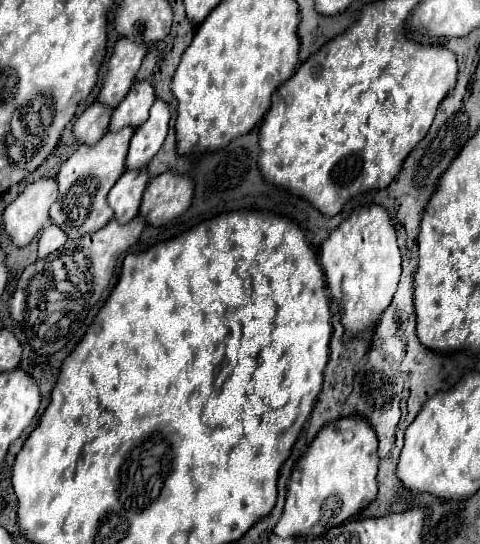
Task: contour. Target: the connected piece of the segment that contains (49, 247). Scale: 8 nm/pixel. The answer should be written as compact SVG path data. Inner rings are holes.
M48 225L42 235L40 235L40 243L38 243L38 257L44 259L46 255L54 253L56 249L60 249L66 243L66 233L58 227L58 225Z

